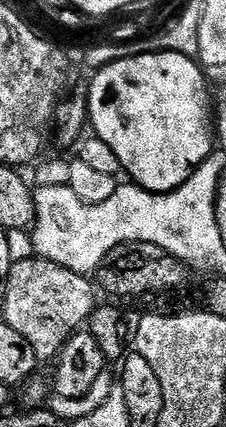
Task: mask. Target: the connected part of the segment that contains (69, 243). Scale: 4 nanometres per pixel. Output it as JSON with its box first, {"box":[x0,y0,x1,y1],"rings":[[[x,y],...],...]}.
{"box":[30,185,109,276],"rings":[[[69,185],[44,186],[39,187],[33,193],[33,213],[34,221],[30,235],[35,255],[39,259],[62,265],[62,267],[83,276],[95,273],[105,255],[109,253],[109,250],[104,248],[104,205],[102,203],[94,205],[83,203]]]}

